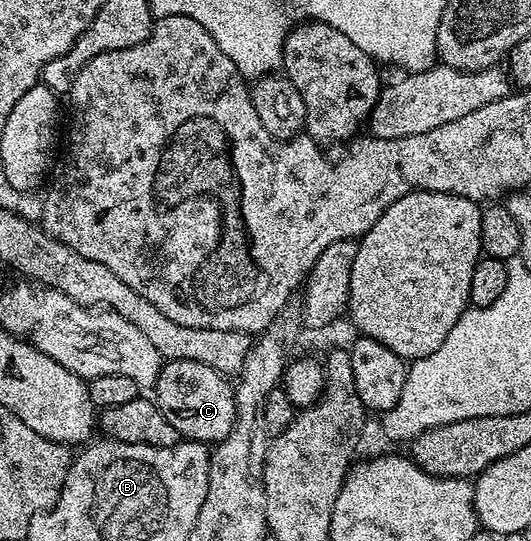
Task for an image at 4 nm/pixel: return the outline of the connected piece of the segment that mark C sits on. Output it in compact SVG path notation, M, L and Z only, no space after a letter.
M194 360L165 361L161 365L154 387L154 401L162 416L170 420L184 440L215 444L230 436L230 428L234 428L236 423L236 391L233 383L214 368Z

